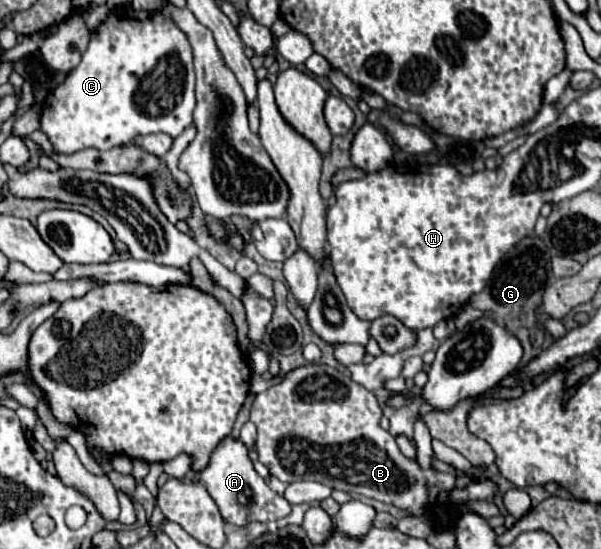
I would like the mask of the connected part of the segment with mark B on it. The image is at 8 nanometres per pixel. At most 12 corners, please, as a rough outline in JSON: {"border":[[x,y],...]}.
{"border":[[309,363],[257,393],[273,477],[427,507],[371,391]]}

